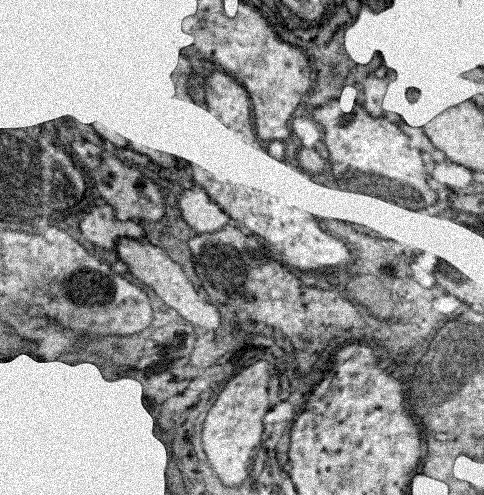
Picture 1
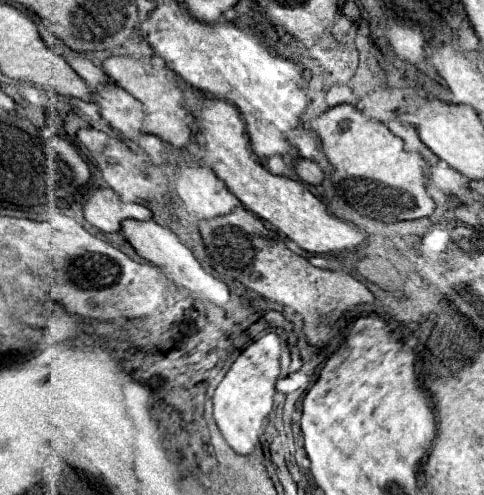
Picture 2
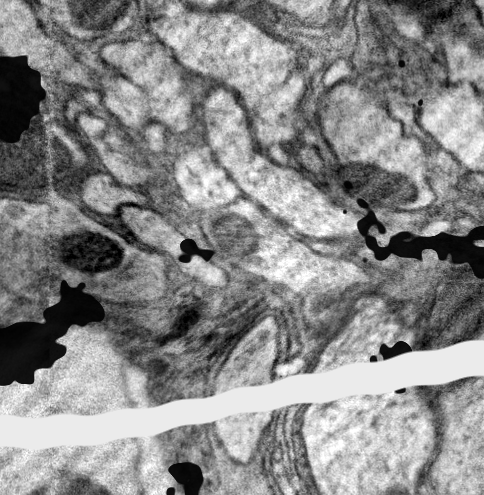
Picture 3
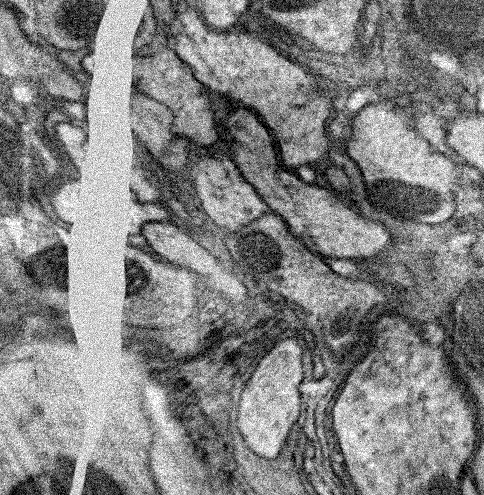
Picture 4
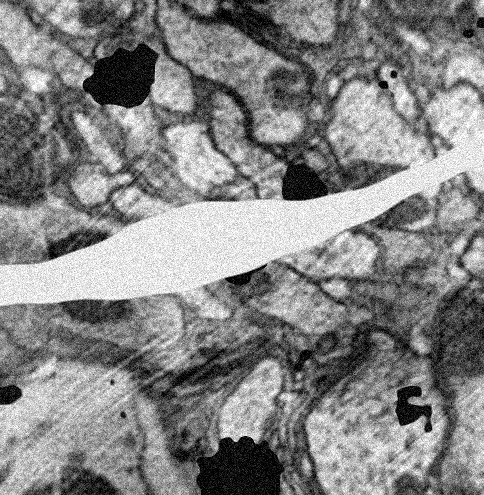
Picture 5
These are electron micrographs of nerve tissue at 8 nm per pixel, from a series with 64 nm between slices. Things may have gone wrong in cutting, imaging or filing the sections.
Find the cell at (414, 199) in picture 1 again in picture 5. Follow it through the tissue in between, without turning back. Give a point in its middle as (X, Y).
(379, 155)

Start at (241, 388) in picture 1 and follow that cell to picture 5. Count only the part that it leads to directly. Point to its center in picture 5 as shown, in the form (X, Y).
(243, 418)

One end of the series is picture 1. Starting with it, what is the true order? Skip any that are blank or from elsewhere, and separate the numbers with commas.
1, 2, 3, 4, 5

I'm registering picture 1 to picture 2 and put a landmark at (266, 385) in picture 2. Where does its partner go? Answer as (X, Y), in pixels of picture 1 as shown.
(254, 415)

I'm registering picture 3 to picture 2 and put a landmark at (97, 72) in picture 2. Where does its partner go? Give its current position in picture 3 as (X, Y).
(96, 59)

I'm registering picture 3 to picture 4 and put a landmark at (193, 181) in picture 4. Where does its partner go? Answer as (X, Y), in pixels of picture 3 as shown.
(171, 167)

